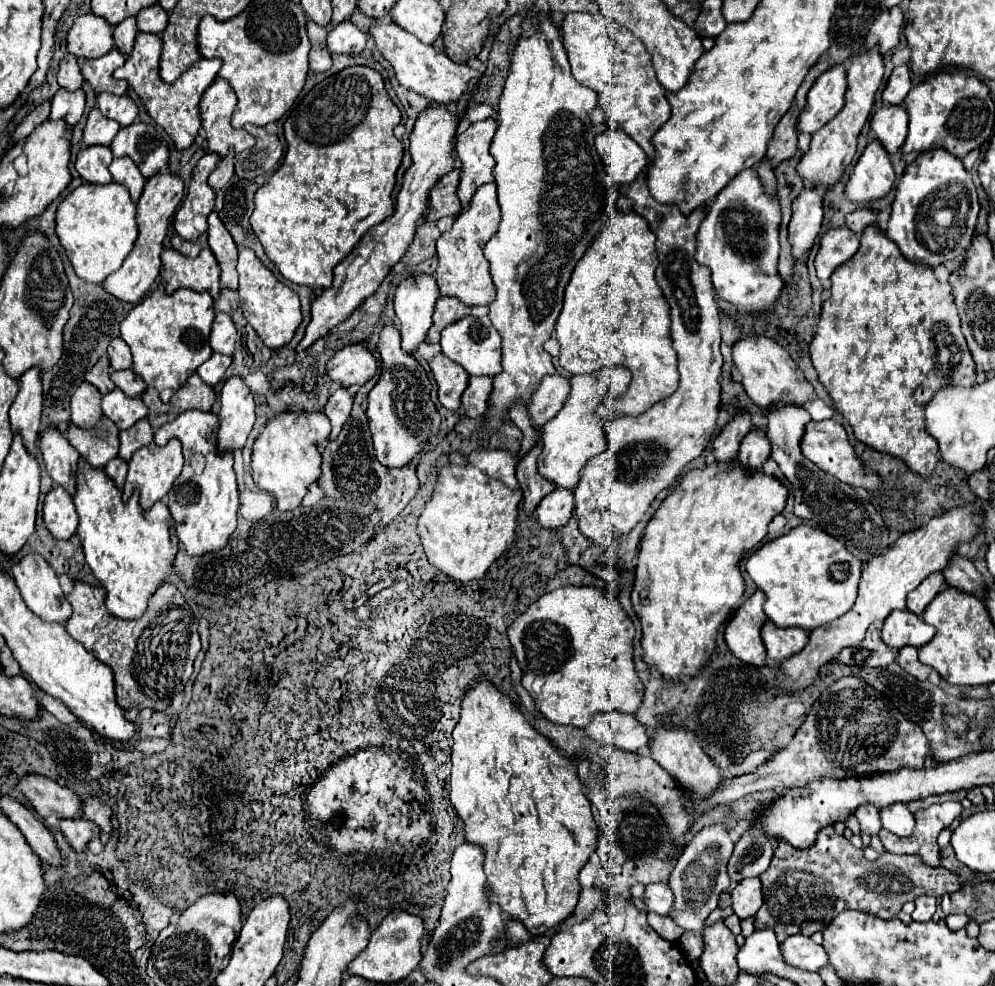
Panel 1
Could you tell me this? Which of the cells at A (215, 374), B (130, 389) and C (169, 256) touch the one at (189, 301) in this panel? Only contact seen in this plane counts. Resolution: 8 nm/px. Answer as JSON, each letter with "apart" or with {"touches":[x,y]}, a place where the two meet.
{"A":{"touches":[210,357]},"B":{"touches":[139,377]},"C":{"touches":[189,288]}}

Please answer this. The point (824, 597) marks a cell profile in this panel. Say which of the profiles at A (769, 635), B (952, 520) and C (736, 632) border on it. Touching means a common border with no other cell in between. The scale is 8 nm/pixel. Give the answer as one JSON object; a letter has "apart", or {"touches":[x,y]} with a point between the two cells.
{"A":{"touches":[788,627]},"B":{"touches":[850,608]},"C":{"touches":[764,602]}}

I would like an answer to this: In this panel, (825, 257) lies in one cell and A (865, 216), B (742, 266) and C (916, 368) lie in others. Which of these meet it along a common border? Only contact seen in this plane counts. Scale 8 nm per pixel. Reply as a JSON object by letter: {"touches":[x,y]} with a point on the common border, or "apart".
{"A":{"touches":[852,231]},"B":"apart","C":{"touches":[849,259]}}

